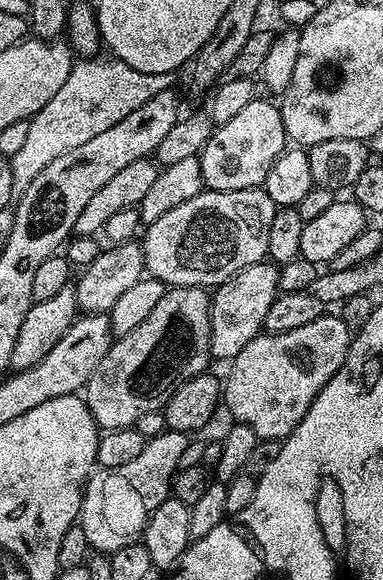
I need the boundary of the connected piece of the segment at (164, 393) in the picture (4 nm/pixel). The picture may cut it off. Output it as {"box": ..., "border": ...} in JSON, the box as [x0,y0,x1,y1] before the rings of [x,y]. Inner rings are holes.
{"box":[82,287,213,430],"border":[[[169,287],[165,291],[164,297],[158,301],[158,306],[154,306],[154,311],[147,316],[143,322],[134,330],[130,330],[130,334],[113,339],[112,344],[108,348],[108,353],[102,358],[102,362],[98,362],[98,366],[94,370],[94,374],[90,374],[87,384],[82,389],[82,399],[88,405],[92,412],[92,417],[96,419],[97,425],[101,429],[111,430],[113,428],[131,428],[139,425],[139,420],[143,416],[148,416],[151,412],[159,413],[164,405],[168,403],[168,398],[174,394],[174,390],[178,390],[178,386],[182,382],[186,382],[190,378],[194,378],[199,372],[205,371],[209,367],[208,360],[213,359],[210,350],[210,296],[203,288],[173,288]]]}

